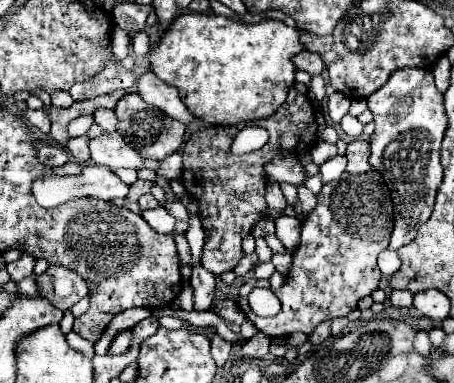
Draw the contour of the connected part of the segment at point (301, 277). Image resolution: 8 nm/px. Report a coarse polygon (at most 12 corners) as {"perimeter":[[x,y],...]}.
{"perimeter":[[347,142],[339,182],[301,222],[281,312],[245,316],[267,336],[311,334],[347,316],[381,280],[393,202]]}

